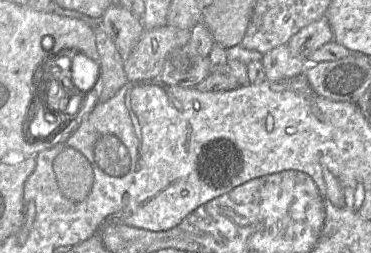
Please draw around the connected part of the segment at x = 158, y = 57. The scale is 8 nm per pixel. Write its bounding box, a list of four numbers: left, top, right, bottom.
[123,25,191,81]

